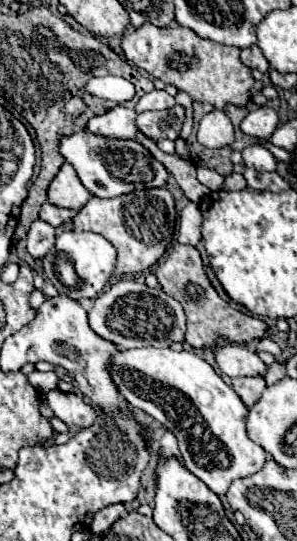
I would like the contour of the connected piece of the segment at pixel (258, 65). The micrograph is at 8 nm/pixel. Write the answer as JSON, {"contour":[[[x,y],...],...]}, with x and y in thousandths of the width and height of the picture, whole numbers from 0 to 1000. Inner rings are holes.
{"contour":[[[845,83],[845,87],[811,91],[811,113],[838,128],[872,128],[879,135],[899,135],[906,131],[906,116],[899,116],[886,94],[865,83]]]}

